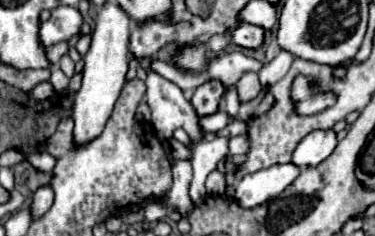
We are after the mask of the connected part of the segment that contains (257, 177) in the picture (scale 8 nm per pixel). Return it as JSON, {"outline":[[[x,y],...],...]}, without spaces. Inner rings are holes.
{"outline":[[[284,163],[256,171],[252,175],[244,175],[236,187],[236,201],[244,209],[258,207],[260,203],[280,195],[298,177],[298,173],[300,169],[296,165]]]}

